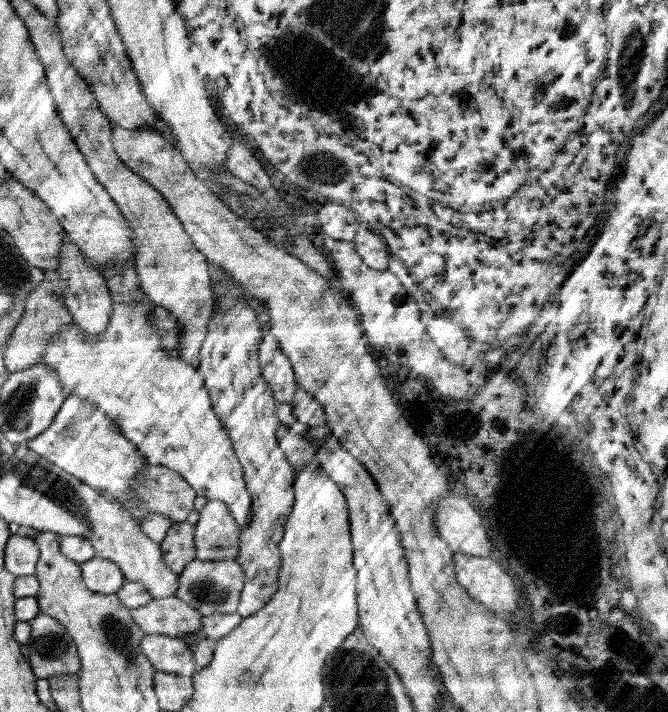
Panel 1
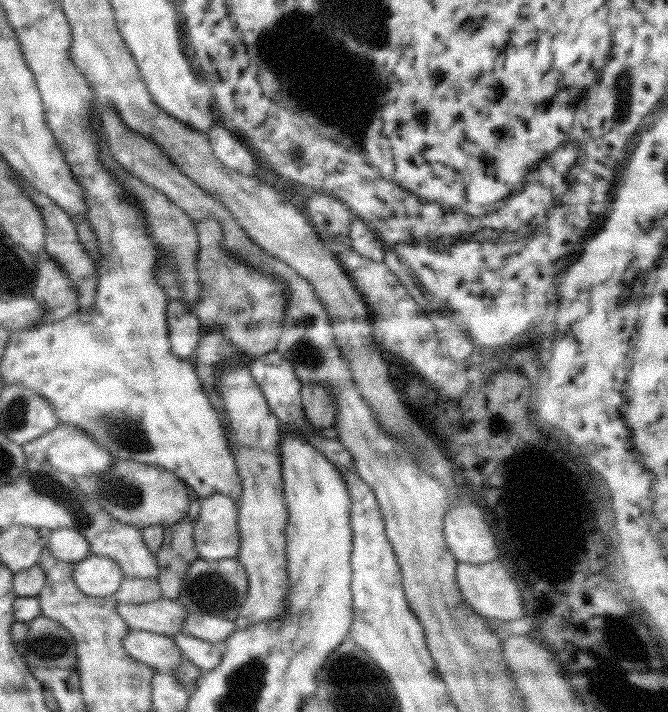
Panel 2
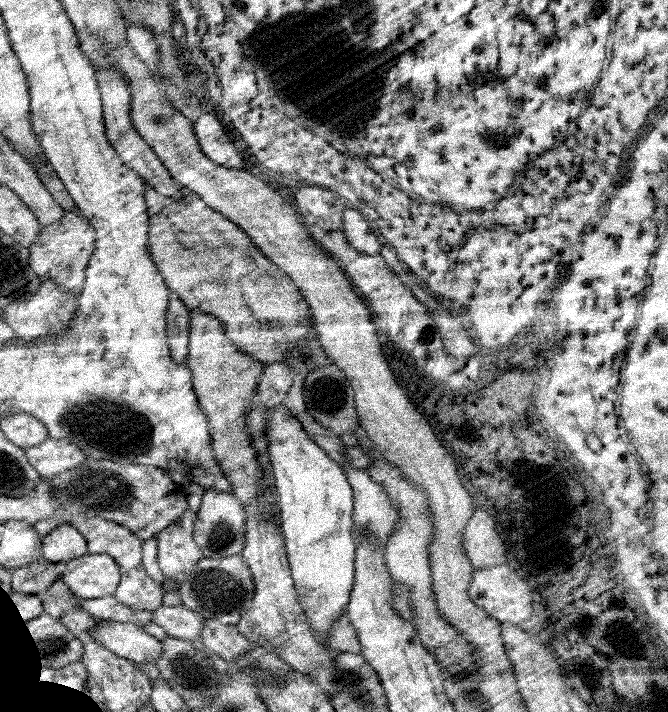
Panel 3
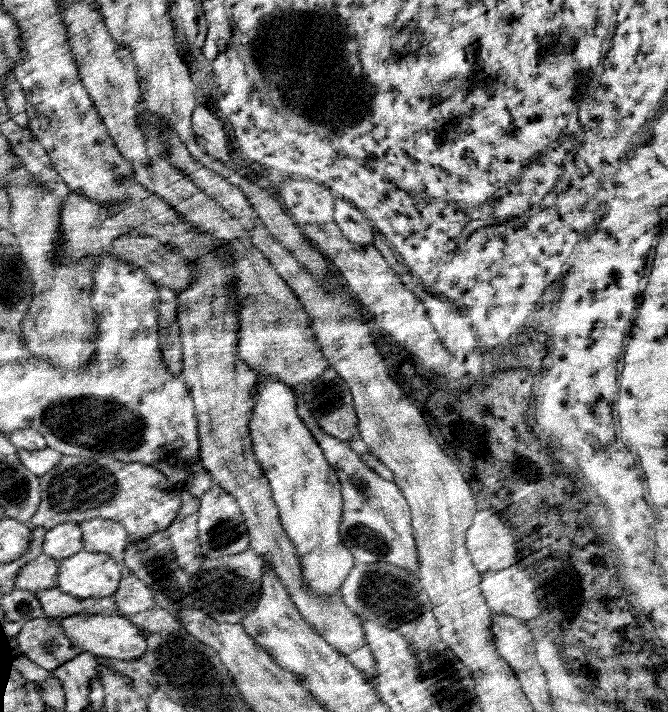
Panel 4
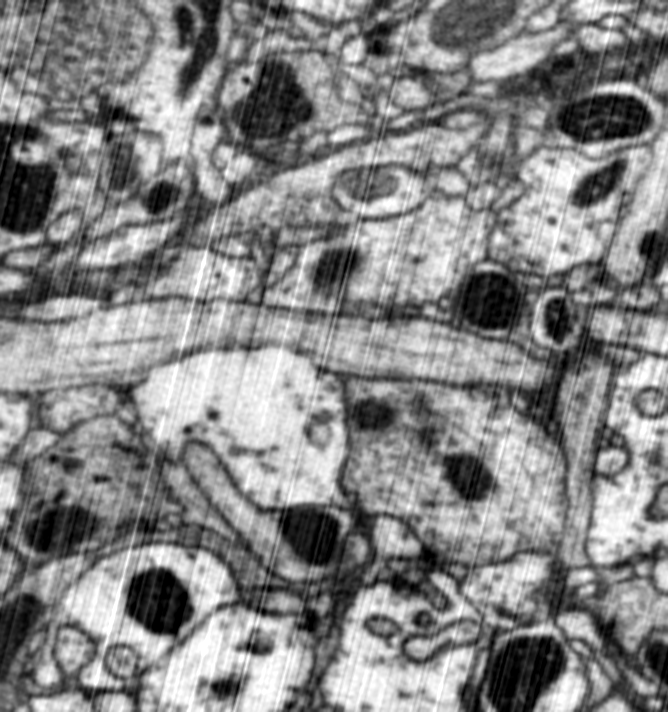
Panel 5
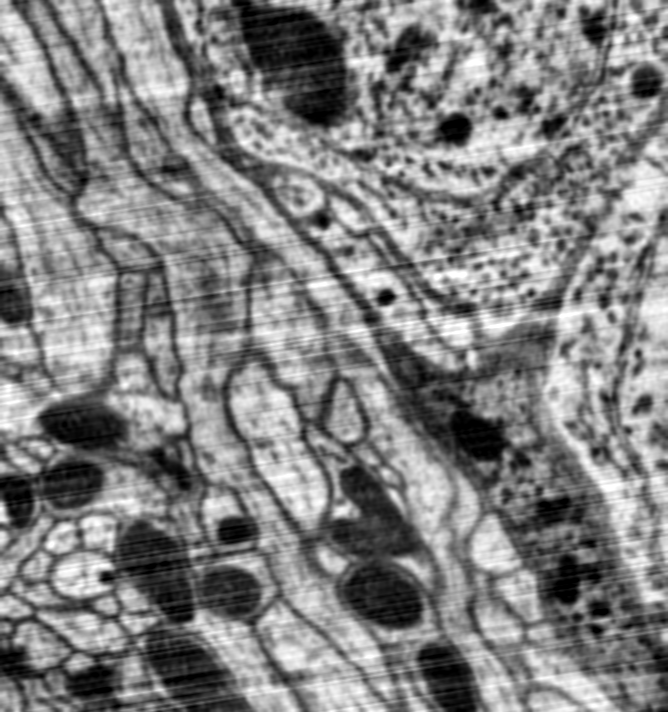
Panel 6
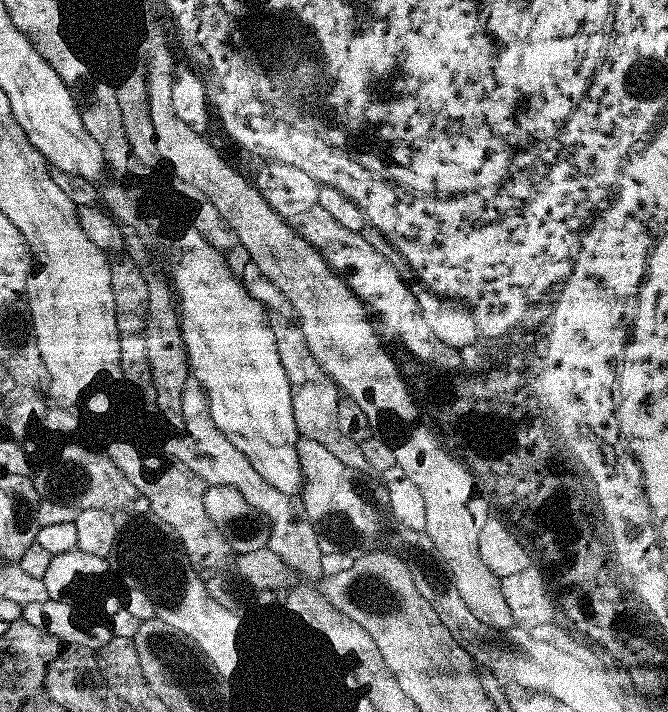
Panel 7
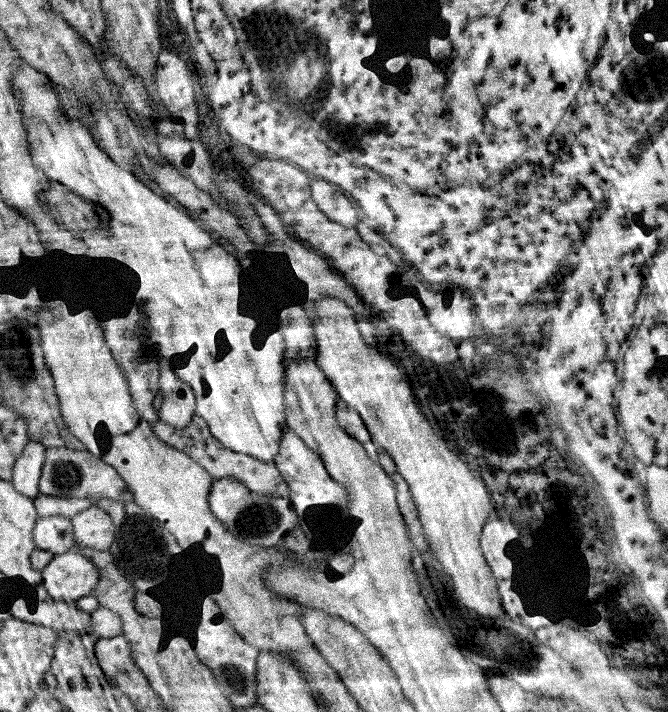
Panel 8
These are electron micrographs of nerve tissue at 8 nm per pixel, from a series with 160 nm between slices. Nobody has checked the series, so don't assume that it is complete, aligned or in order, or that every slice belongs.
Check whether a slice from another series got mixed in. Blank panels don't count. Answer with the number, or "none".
5

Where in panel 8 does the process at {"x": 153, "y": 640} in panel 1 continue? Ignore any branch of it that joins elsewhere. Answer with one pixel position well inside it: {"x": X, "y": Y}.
{"x": 57, "y": 615}

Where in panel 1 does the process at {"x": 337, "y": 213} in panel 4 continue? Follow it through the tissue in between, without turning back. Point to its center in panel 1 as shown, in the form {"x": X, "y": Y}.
{"x": 369, "y": 247}

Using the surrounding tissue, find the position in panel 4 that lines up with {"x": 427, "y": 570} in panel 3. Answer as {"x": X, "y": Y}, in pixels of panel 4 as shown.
{"x": 427, "y": 570}

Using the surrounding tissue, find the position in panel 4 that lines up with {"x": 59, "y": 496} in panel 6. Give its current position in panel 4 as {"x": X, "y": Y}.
{"x": 59, "y": 496}

